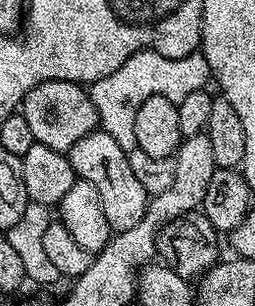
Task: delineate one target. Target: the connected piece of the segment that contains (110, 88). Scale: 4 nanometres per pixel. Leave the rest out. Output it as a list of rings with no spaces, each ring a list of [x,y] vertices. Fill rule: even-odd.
[[[199,50],[186,58],[166,58],[157,52],[134,54],[126,58],[126,62],[122,62],[122,66],[114,70],[114,74],[106,74],[106,78],[95,80],[90,85],[90,95],[100,119],[99,127],[106,134],[110,134],[110,138],[114,138],[114,142],[118,142],[124,152],[132,152],[137,148],[134,138],[134,114],[138,114],[138,106],[142,106],[146,98],[161,96],[170,98],[170,102],[176,105],[180,104],[182,98],[194,94],[194,90],[207,89],[211,74],[204,53]]]

